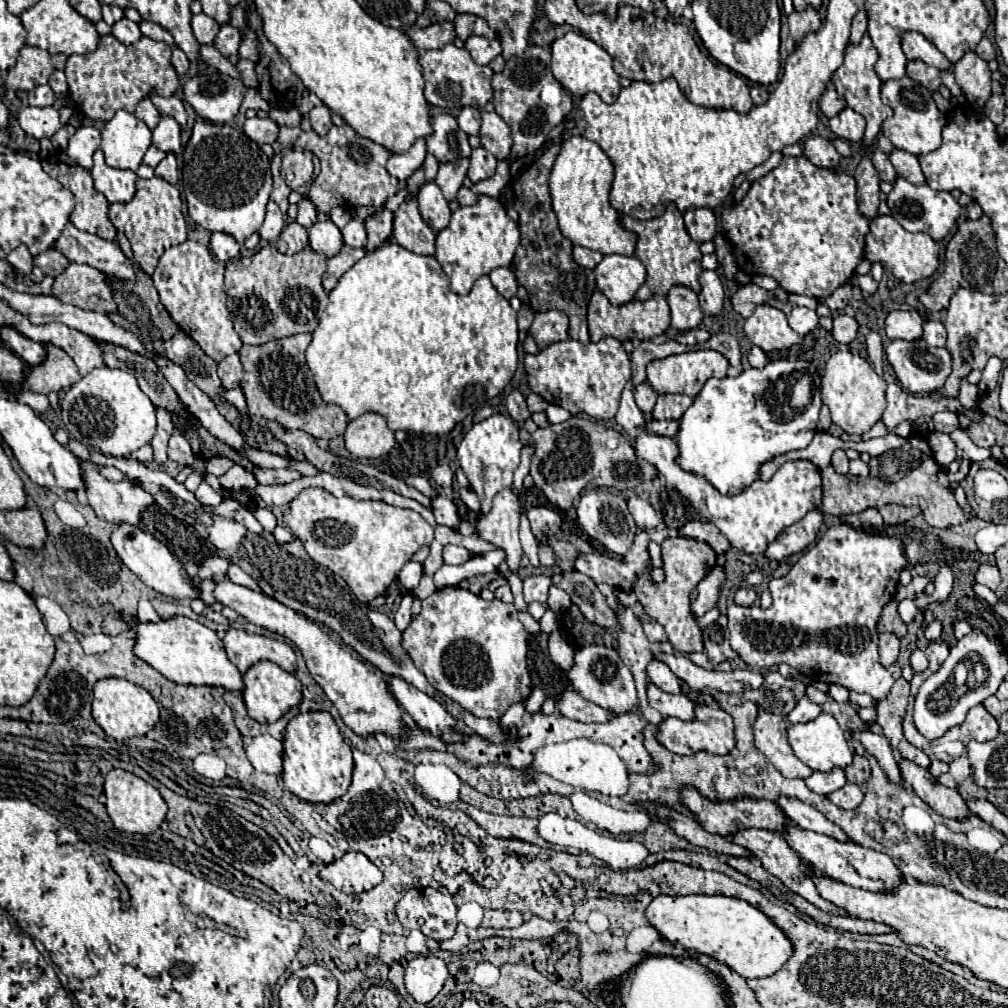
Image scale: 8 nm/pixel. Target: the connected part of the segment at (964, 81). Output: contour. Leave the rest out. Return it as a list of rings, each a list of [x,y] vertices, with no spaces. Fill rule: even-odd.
[[[969,50],[959,62],[953,64],[953,74],[967,100],[983,106],[991,96],[991,70],[983,58]]]

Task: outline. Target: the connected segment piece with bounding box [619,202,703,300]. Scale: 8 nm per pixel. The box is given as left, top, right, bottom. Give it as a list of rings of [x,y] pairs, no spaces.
[[[671,202],[665,210],[665,214],[651,218],[651,220],[635,220],[627,214],[619,216],[619,222],[625,230],[635,232],[637,234],[637,244],[635,244],[635,256],[643,262],[645,270],[647,270],[647,280],[645,284],[637,290],[635,298],[637,300],[647,300],[653,294],[661,294],[665,296],[669,292],[671,286],[681,284],[687,286],[695,292],[701,290],[699,286],[699,274],[701,274],[701,252],[699,252],[699,244],[691,240],[691,236],[687,234],[685,226],[683,226],[683,214],[677,210],[677,206]]]

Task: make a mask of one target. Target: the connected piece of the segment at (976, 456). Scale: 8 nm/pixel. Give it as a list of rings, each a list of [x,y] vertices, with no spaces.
[[[955,430],[950,434],[957,446],[957,456],[970,462],[980,462],[992,456],[990,448],[978,447],[971,442],[964,430]]]

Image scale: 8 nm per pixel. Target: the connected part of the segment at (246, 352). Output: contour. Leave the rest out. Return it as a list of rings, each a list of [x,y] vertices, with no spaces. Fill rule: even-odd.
[[[295,334],[261,346],[243,346],[239,350],[245,370],[241,388],[247,398],[249,414],[277,420],[285,428],[303,430],[317,440],[319,438],[331,440],[345,432],[349,420],[339,406],[323,402],[319,390],[315,388],[313,374],[305,360],[305,350],[309,342],[311,334]]]

